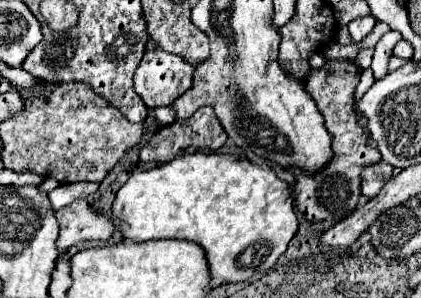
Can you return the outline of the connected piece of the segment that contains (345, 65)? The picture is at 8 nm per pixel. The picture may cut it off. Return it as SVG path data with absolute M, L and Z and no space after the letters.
M327 59L321 69L311 69L311 75L307 75L307 81L305 81L307 91L311 93L321 115L325 117L325 127L333 137L333 151L335 151L333 161L311 177L303 175L303 171L299 169L293 169L297 177L297 185L293 189L295 203L297 203L297 209L311 223L345 219L357 207L357 201L361 195L361 177L359 177L361 169L381 159L379 151L371 145L367 133L359 127L357 113L353 109L353 95L359 83L359 75L361 75L361 69L357 63L343 61L343 59Z

